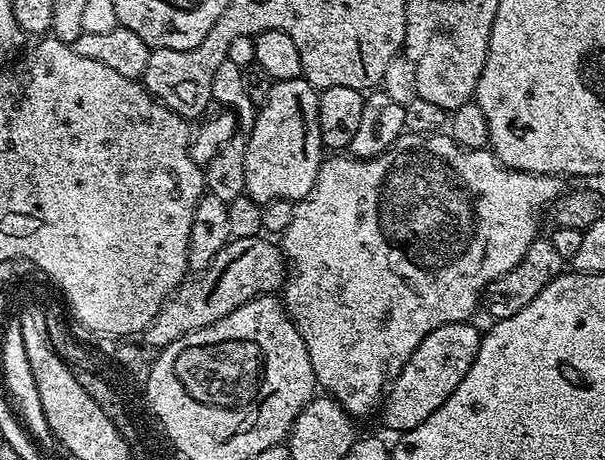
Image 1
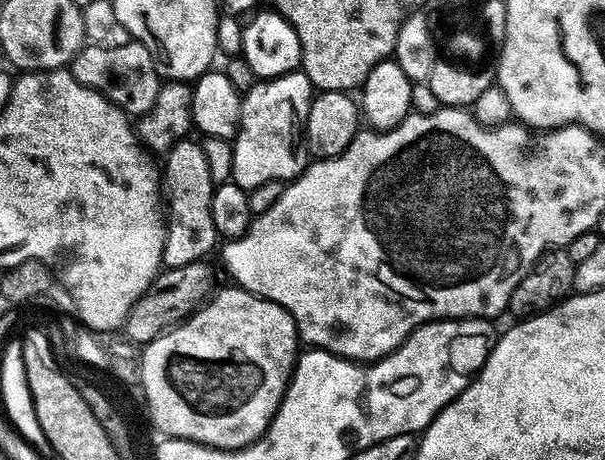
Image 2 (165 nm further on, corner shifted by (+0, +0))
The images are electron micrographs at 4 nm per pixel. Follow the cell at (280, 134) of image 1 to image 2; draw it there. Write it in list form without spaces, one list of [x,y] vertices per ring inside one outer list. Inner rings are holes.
[[[303,70],[261,79],[250,91],[243,93],[240,102],[240,128],[236,131],[232,144],[231,183],[251,190],[262,186],[262,182],[291,182],[304,171],[304,127],[313,95],[312,83]]]

